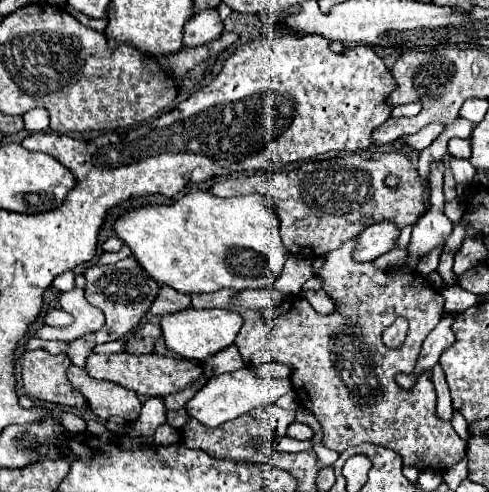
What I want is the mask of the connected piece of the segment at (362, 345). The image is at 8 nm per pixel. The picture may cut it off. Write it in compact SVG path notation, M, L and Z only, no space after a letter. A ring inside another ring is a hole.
M357 236L349 239L341 248L329 252L325 256L325 268L321 268L323 290L335 298L337 310L329 316L321 316L315 312L311 304L300 296L287 296L283 302L269 310L251 310L243 306L235 306L235 298L239 292L233 288L223 288L219 292L209 294L191 294L193 308L225 308L239 312L243 316L241 332L237 334L237 348L247 366L261 366L265 362L281 362L291 368L293 388L299 392L299 404L307 408L323 426L325 438L323 444L335 452L343 452L349 446L359 446L363 442L381 444L385 448L395 450L403 458L403 466L415 466L419 470L447 470L465 458L467 442L453 430L451 422L441 420L437 416L437 394L431 382L431 372L423 372L415 386L405 390L395 382L397 374L411 374L415 370L415 362L419 358L419 350L427 334L437 326L443 314L443 300L439 292L427 286L425 278L417 272L397 276L397 272L377 270L371 262L357 262L351 258L351 250L355 247ZM403 316L409 322L409 332L401 348L385 348L381 344L381 332L397 318Z

